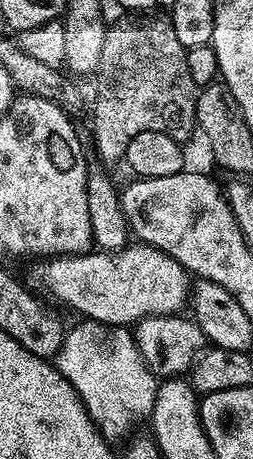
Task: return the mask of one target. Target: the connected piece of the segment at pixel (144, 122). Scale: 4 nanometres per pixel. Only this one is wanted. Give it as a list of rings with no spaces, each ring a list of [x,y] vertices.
[[[142,17],[139,23],[122,23],[118,28],[111,30],[106,36],[106,48],[104,49],[104,67],[106,71],[106,79],[110,84],[103,89],[103,99],[98,99],[92,103],[92,111],[94,107],[94,147],[98,150],[97,157],[103,164],[111,165],[110,163],[121,164],[126,157],[126,146],[128,141],[132,141],[132,137],[136,137],[140,133],[164,133],[168,137],[172,137],[176,142],[186,145],[193,135],[196,135],[195,119],[197,117],[197,94],[194,82],[192,81],[192,73],[188,73],[188,61],[186,60],[187,48],[180,45],[179,39],[176,38],[176,29],[172,25],[169,17],[162,19],[150,19],[154,17]]]

